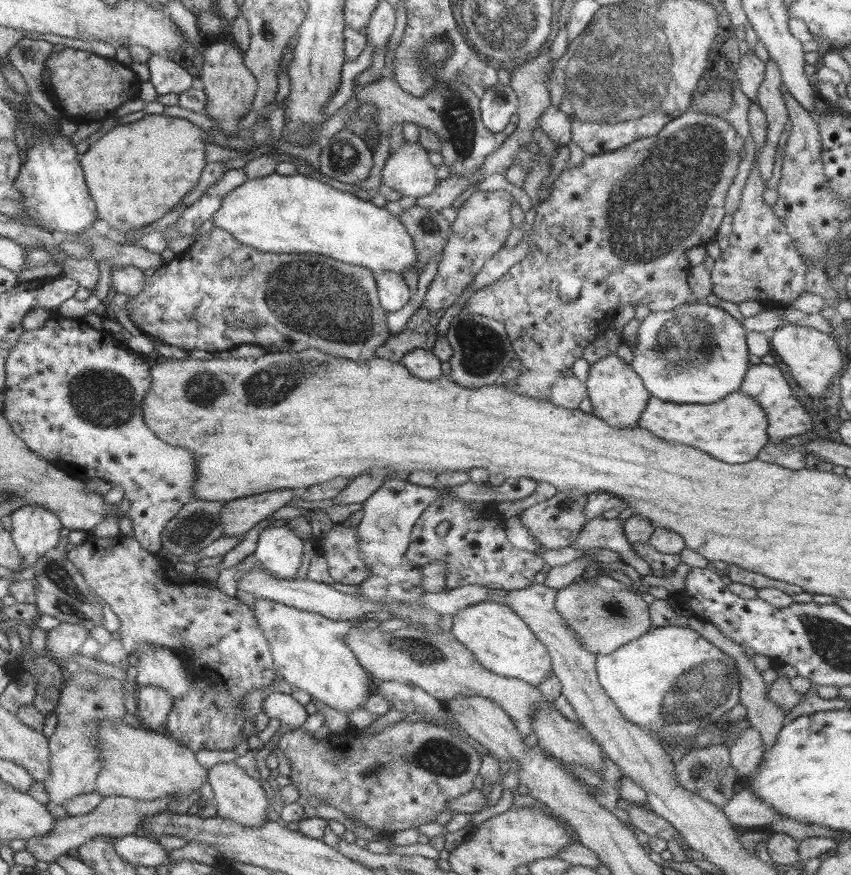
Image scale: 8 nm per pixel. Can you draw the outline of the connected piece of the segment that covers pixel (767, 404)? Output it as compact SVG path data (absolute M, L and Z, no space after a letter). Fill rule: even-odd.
M750 364L740 390L750 394L764 408L764 414L768 418L766 432L770 434L770 442L781 442L783 438L803 435L813 429L820 428L820 426L814 426L814 421L810 418L806 408L792 396L792 390L788 382L775 364Z

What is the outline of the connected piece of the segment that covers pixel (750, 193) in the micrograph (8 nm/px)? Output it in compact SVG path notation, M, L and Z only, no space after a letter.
M755 163L748 175L738 210L733 214L733 232L729 245L721 250L711 274L713 294L728 302L745 300L774 300L790 304L806 290L807 265L787 233L784 223L775 215L773 207L764 202L765 180Z

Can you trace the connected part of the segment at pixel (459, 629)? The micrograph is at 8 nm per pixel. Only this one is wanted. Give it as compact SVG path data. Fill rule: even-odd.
M478 602L456 611L451 633L470 650L483 668L502 677L520 679L538 687L547 674L553 672L547 648L522 618L503 603Z

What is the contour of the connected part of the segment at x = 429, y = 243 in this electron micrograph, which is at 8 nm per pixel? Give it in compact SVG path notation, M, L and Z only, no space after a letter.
M418 205L405 209L399 221L413 238L418 255L417 268L420 272L436 255L442 254L451 235L451 224L440 212Z

